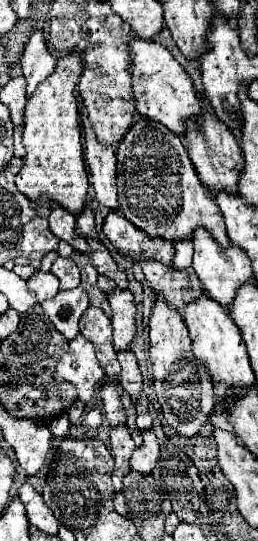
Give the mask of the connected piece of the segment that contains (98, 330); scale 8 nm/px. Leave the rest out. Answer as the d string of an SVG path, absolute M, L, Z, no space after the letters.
M89 307L81 321L79 321L79 331L85 339L89 339L95 345L97 361L101 369L107 373L107 377L115 379L121 371L119 361L117 361L117 351L113 349L113 327L111 319L97 307Z

